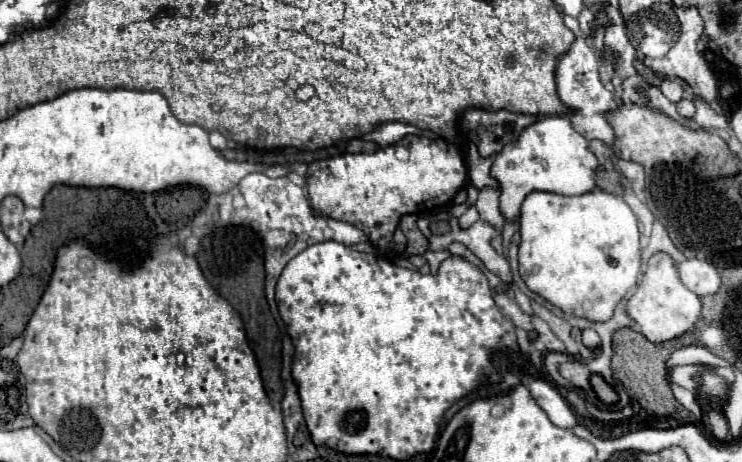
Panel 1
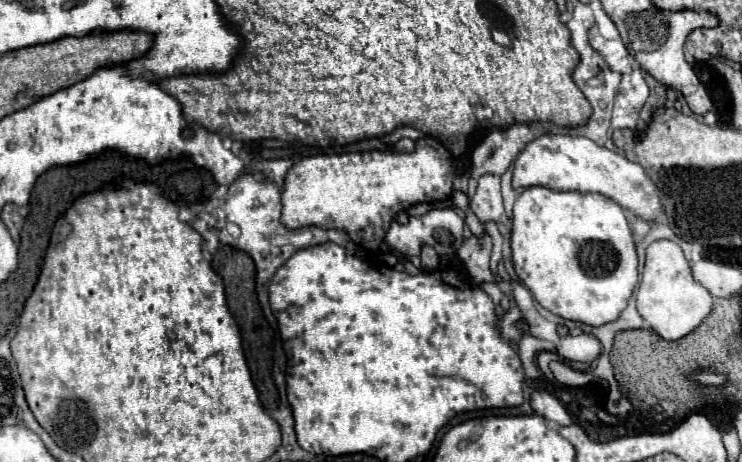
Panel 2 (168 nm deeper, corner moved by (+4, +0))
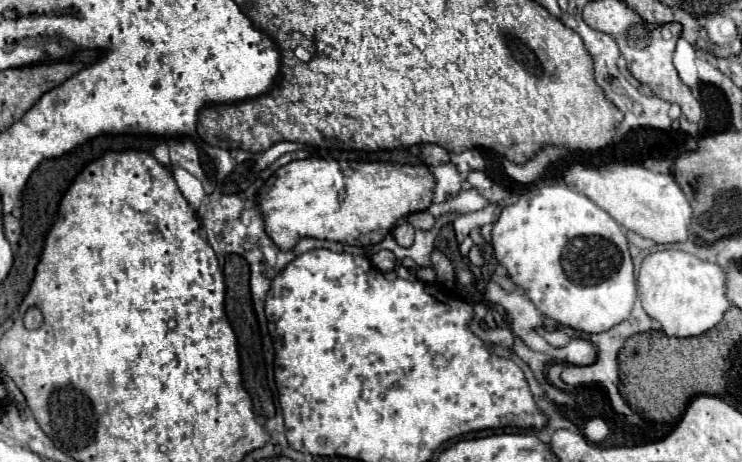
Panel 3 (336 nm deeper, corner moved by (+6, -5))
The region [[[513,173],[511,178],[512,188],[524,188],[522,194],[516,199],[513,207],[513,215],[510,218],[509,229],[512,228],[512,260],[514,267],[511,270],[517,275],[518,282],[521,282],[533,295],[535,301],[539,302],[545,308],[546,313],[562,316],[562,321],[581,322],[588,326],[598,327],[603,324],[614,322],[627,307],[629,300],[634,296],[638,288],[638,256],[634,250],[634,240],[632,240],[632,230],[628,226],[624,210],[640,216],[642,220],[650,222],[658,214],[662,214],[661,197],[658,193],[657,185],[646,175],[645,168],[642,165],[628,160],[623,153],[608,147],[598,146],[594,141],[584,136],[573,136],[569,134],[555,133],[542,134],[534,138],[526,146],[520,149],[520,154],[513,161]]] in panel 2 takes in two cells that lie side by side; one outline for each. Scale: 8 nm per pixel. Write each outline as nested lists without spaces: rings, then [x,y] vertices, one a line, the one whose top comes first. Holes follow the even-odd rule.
[[[555,133],[542,134],[520,149],[513,161],[512,188],[543,186],[554,192],[598,193],[617,202],[622,209],[650,222],[662,214],[657,185],[646,175],[642,165],[628,160],[623,153],[598,146],[584,136]]]
[[[532,186],[525,188],[522,194],[516,199],[513,207],[513,215],[510,218],[509,229],[512,228],[512,260],[514,267],[511,270],[517,275],[518,282],[521,282],[533,295],[535,301],[545,308],[546,313],[562,316],[562,321],[581,322],[588,326],[598,327],[603,324],[614,322],[627,307],[629,300],[634,296],[638,288],[638,256],[634,250],[634,240],[632,240],[632,230],[628,226],[624,209],[614,200],[603,196],[603,194],[579,194],[579,192],[554,192],[543,186]]]

